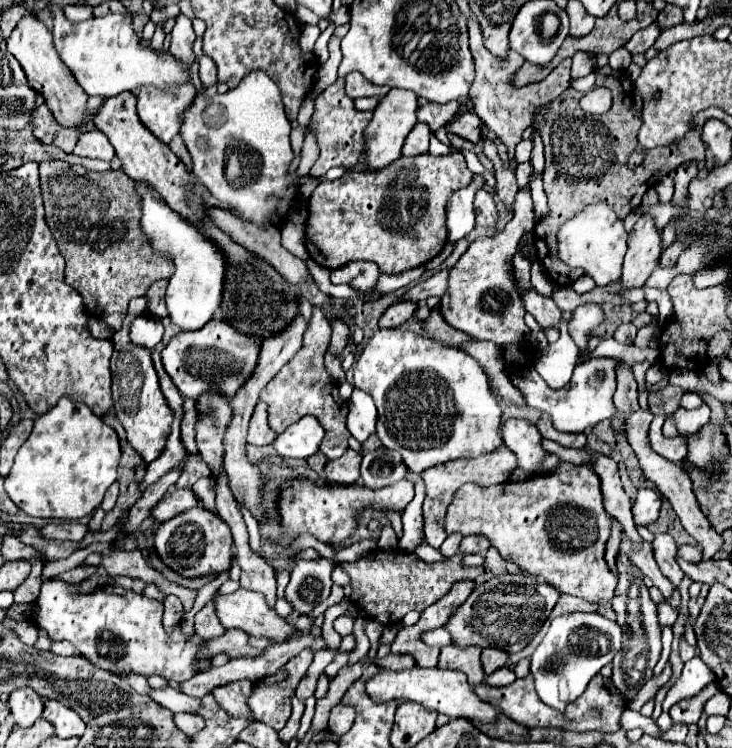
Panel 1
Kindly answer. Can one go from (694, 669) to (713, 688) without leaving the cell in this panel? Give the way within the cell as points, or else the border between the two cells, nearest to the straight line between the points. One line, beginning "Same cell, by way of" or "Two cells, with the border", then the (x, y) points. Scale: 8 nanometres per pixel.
Two cells, with the border (669, 712), (669, 710), (675, 704), (678, 704), (679, 702), (686, 700), (687, 698), (696, 696), (705, 686), (709, 685), (712, 681), (716, 680)

